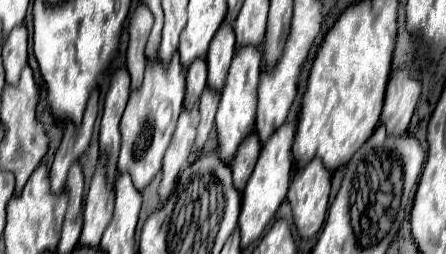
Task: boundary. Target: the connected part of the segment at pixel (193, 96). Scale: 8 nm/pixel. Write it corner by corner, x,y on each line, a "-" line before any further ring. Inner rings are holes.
198,58
188,68
188,76
186,76
186,100
184,100
186,110
190,110
198,102
204,88
206,88
206,62

